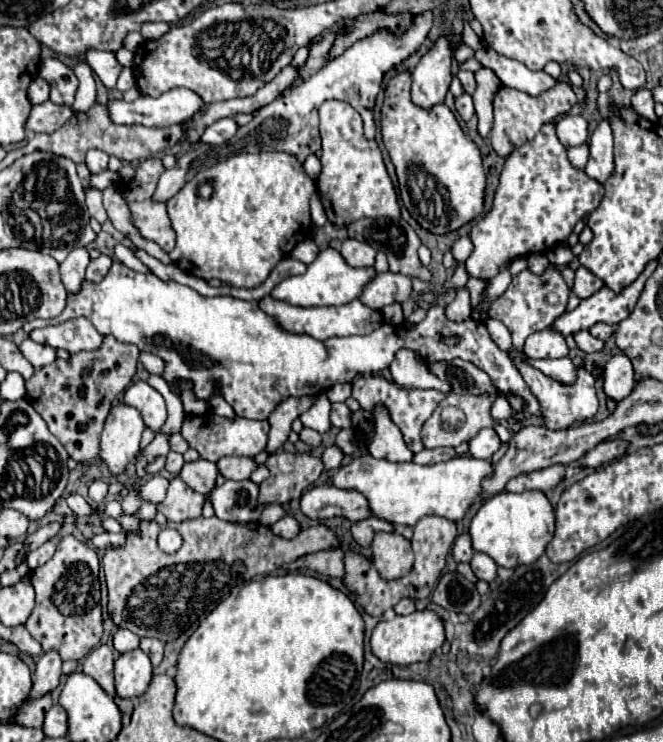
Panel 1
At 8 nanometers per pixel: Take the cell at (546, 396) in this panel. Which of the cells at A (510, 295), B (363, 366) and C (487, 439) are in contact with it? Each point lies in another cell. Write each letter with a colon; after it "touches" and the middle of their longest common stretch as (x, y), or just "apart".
A: touches (508, 330)
B: touches (516, 368)
C: apart

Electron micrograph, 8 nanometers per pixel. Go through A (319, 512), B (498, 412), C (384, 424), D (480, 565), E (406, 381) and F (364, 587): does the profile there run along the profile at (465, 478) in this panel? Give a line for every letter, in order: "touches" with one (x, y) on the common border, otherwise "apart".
A: touches (354, 491)
B: apart
C: touches (386, 459)
D: apart
E: apart
F: touches (436, 515)

